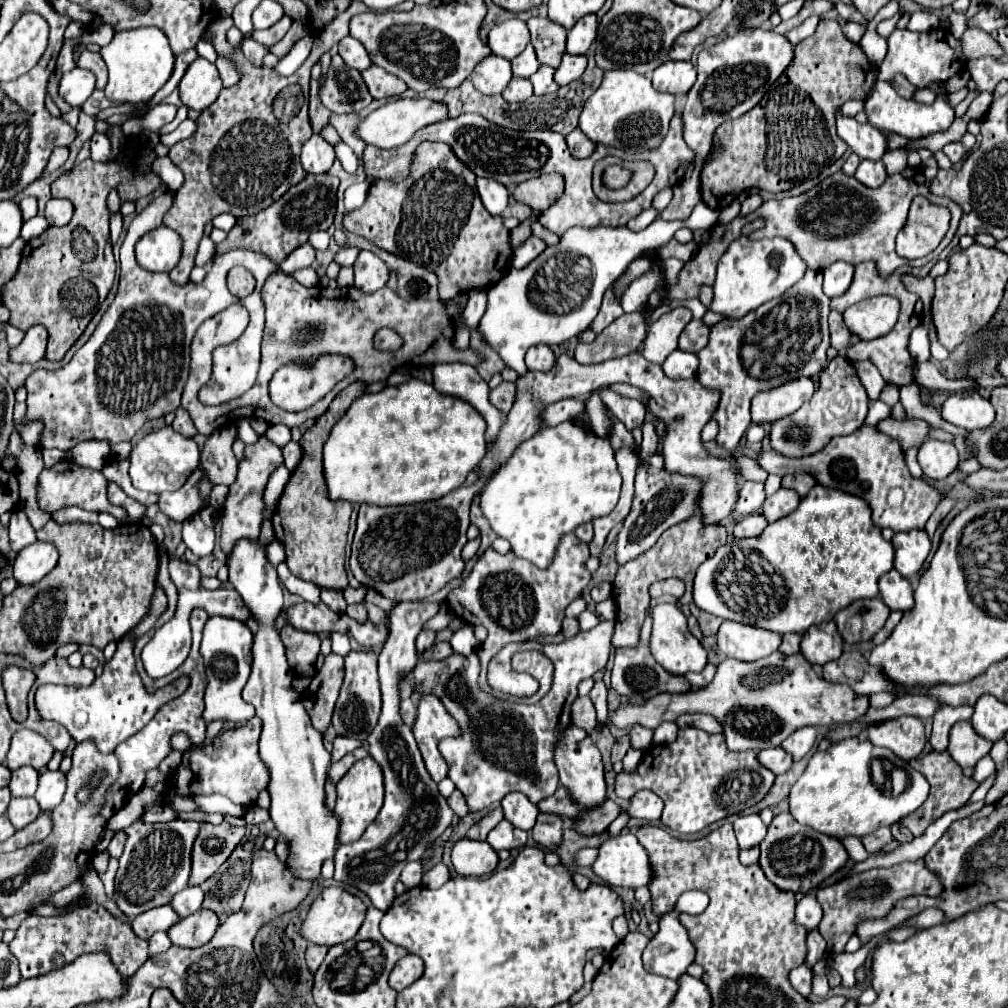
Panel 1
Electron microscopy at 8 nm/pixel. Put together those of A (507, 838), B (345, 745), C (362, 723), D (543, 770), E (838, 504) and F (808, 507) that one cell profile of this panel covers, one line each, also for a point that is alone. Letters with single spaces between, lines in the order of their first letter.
A
B
C
D
E F

